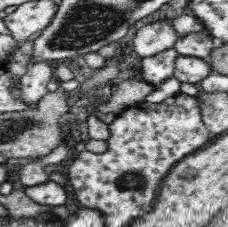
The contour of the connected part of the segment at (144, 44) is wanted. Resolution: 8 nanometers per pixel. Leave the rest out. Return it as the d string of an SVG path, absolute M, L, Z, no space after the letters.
M164 18L142 25L134 35L133 46L141 57L146 57L172 48L178 38L174 18Z

